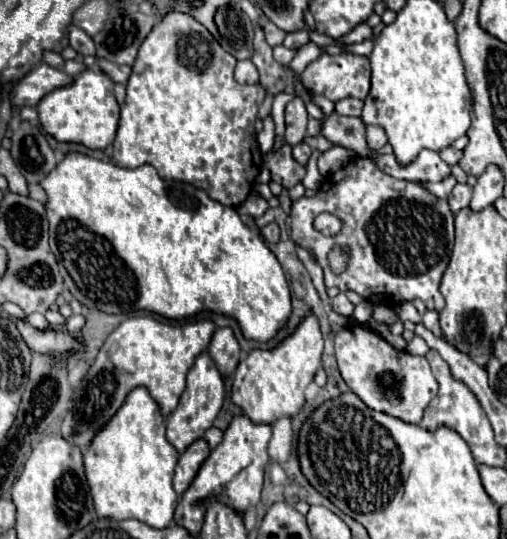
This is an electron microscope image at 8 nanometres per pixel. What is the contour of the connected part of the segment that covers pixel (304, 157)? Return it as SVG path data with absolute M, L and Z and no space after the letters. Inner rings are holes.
M302 142L302 144L296 144L294 146L294 150L292 150L292 154L294 154L294 158L304 166L306 162L308 162L308 158L310 158L310 154L312 154L312 148L306 144L306 142Z

